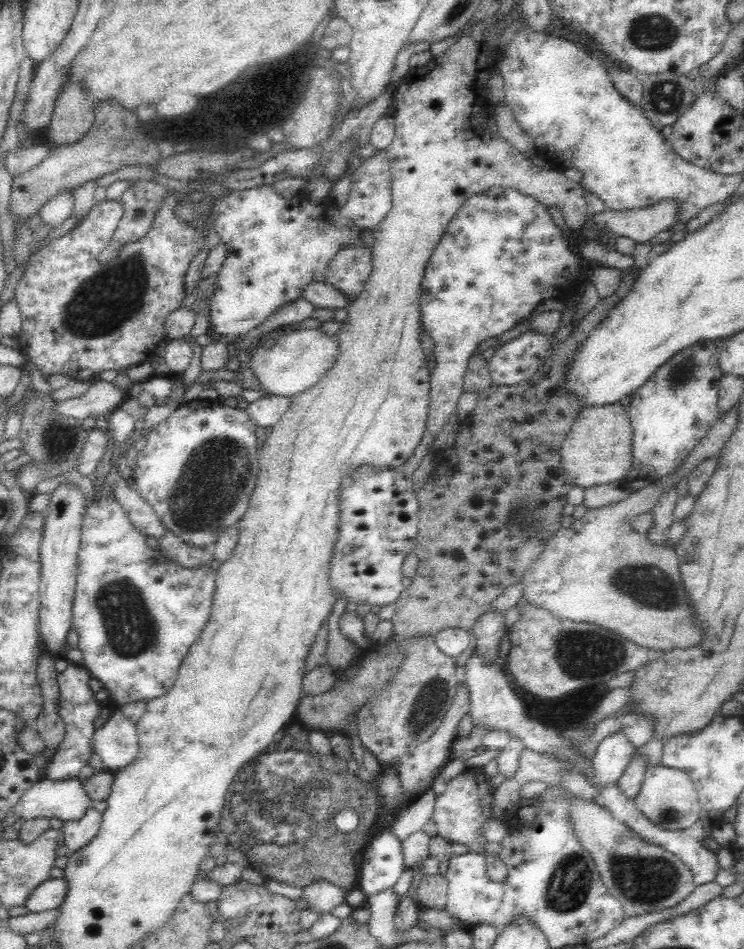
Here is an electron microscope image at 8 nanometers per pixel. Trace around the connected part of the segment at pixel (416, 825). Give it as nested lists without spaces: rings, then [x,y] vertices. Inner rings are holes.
[[[430,788],[426,789],[419,797],[396,816],[394,822],[390,824],[392,833],[398,838],[401,844],[414,834],[422,830],[423,826],[433,818],[435,811],[436,793]]]

